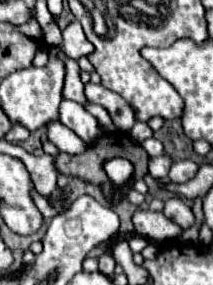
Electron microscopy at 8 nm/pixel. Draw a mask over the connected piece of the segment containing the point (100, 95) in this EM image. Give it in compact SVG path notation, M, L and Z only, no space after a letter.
M86 84L86 98L104 106L120 130L130 130L134 126L136 112L120 94L104 88L102 84Z

